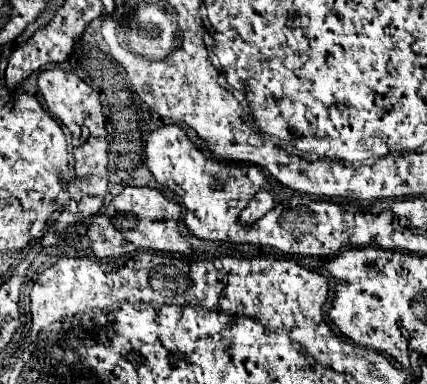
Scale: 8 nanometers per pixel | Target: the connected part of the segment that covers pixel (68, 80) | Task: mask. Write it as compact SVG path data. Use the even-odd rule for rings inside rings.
M43 70L39 74L37 84L39 84L39 92L45 98L49 112L55 118L59 118L63 122L63 126L69 128L75 146L83 146L95 132L97 132L95 136L101 136L101 138L107 136L105 114L103 114L103 108L101 108L99 94L89 84L85 84L77 74L63 72L63 70Z

